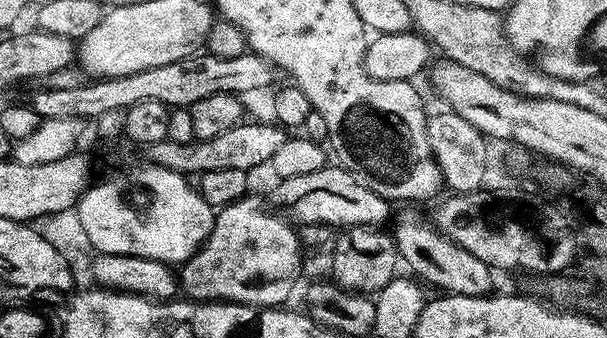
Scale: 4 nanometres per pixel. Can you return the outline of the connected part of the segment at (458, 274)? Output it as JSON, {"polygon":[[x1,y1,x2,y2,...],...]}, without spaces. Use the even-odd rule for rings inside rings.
{"polygon":[[431,223,400,224,396,232,394,231,394,239,399,259,403,263,405,260,425,285,433,284,440,288,436,290,443,290,453,296,486,296,493,291,493,269,489,268,486,262,482,262,482,258,474,258,470,250,440,235]]}

